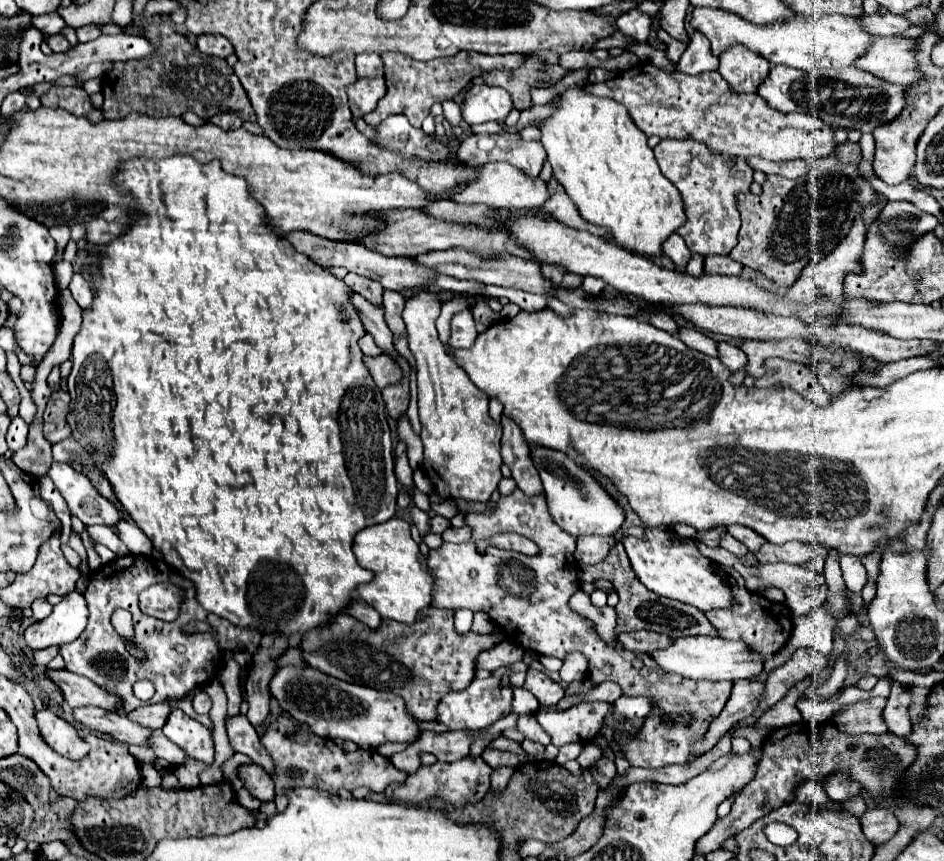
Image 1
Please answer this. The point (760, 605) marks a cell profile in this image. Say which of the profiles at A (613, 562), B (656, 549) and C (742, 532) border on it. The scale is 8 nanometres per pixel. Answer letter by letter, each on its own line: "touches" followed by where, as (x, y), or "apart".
A: touches (711, 623)
B: touches (725, 608)
C: apart

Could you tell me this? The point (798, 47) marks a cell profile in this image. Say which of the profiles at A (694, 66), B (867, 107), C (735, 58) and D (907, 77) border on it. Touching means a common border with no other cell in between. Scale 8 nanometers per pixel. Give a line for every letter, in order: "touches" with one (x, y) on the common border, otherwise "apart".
A: touches (709, 42)
B: touches (809, 72)
C: touches (749, 49)
D: touches (866, 51)

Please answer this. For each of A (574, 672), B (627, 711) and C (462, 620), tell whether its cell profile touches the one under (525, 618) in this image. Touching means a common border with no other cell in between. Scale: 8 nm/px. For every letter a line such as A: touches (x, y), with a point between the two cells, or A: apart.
A: touches (583, 655)
B: touches (644, 696)
C: touches (465, 608)

